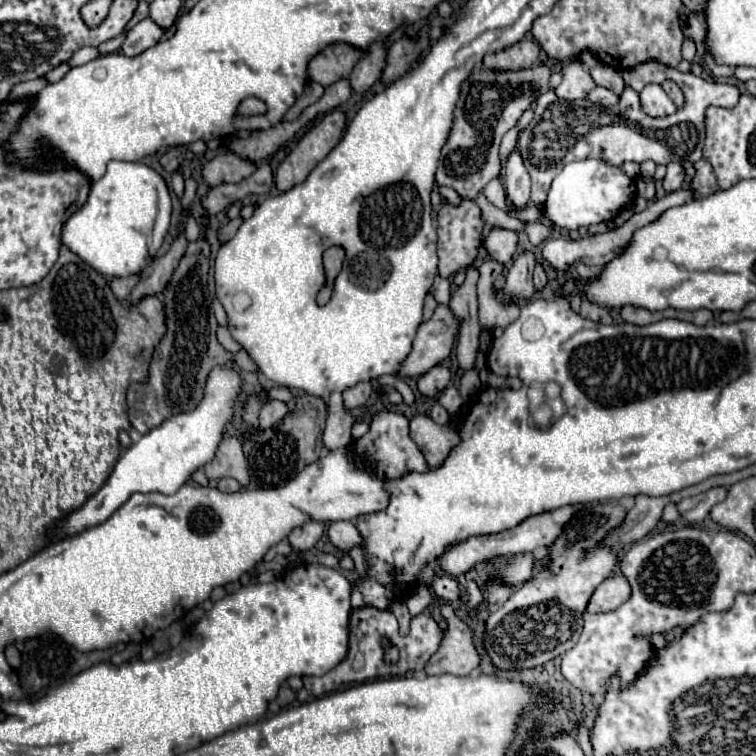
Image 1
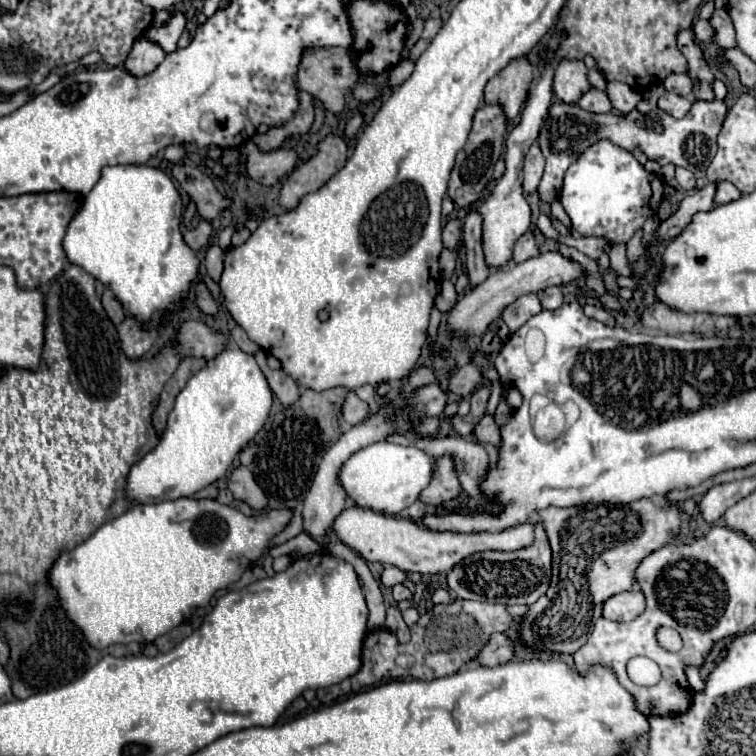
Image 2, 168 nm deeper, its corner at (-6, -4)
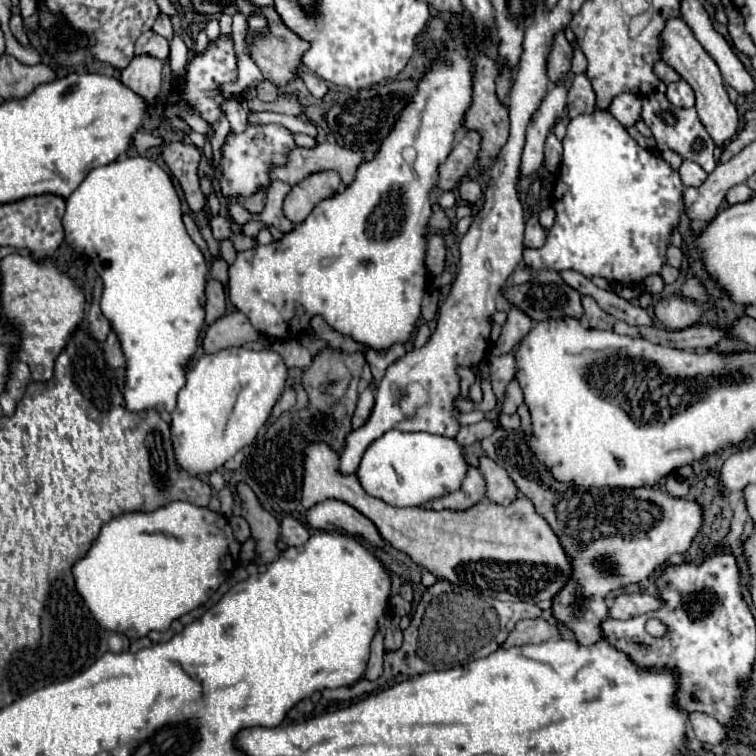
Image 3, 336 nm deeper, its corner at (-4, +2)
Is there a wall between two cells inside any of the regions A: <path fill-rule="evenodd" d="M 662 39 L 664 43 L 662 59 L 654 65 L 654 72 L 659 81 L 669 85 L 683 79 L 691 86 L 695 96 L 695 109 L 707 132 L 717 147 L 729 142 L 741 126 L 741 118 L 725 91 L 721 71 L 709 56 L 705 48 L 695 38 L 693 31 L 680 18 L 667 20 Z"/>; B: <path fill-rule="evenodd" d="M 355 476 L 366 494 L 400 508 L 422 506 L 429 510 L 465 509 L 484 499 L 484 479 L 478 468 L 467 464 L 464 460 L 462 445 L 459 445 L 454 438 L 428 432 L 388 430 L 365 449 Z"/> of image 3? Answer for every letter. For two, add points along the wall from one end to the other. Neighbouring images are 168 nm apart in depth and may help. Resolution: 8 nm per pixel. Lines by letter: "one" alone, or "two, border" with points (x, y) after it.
A: two, border (662, 59), (672, 68), (682, 78)
B: two, border (468, 464), (464, 476), (456, 489), (443, 495), (432, 497), (424, 506)

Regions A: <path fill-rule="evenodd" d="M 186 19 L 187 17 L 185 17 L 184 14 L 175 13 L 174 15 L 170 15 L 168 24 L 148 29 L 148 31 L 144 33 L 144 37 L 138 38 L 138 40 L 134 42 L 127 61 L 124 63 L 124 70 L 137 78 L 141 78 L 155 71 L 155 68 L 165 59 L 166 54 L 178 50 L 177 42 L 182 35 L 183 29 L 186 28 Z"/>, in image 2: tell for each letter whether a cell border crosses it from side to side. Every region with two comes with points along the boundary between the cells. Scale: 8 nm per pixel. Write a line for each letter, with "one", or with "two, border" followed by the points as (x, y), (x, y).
A: two, border (144, 37), (156, 43), (166, 53)

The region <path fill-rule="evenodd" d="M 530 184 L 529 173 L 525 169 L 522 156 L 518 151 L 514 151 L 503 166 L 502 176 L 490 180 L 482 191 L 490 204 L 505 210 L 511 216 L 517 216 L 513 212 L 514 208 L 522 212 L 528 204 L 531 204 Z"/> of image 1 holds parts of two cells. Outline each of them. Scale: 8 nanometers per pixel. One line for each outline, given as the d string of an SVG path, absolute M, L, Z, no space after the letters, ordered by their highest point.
M518 151L511 152L508 156L508 161L503 166L501 179L508 205L515 208L516 211L522 212L528 204L531 204L531 182L528 170L525 169L524 161Z
M501 177L490 180L490 182L484 186L482 191L490 204L497 206L500 210L505 210L505 212L511 216L517 216L517 214L513 212L514 208L508 205L506 192L504 190L504 185L502 184Z

